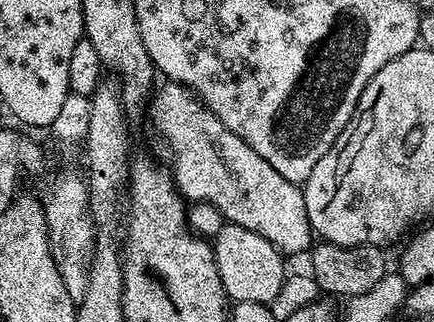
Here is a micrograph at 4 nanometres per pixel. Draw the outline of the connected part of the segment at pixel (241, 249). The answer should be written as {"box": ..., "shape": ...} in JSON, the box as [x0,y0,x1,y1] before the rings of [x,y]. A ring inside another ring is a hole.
{"box":[211,222,286,305],"shape":[[[230,222],[221,226],[211,244],[218,265],[218,277],[222,277],[222,285],[229,300],[236,303],[254,301],[271,305],[274,297],[278,297],[278,289],[282,289],[286,278],[286,259],[282,252],[273,243],[266,241],[266,237]]]}

